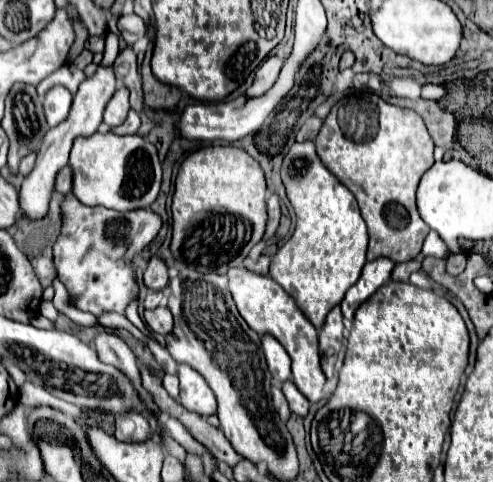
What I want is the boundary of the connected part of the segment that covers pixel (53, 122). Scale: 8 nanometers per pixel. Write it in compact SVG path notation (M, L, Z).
M52 87L44 97L44 115L48 121L48 127L56 127L58 123L68 117L72 105L72 93L66 87Z

